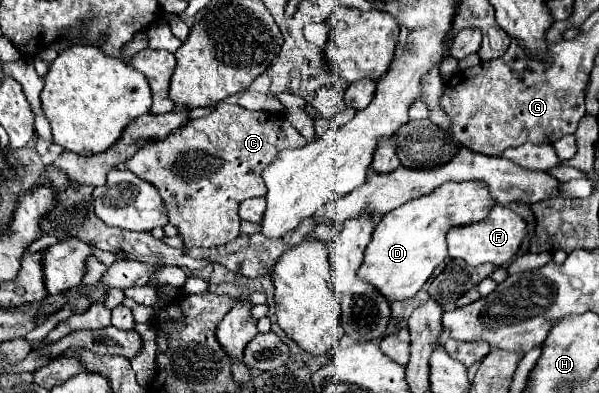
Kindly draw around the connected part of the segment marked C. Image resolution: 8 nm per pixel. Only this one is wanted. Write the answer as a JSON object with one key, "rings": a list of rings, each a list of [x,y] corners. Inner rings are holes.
{"rings":[[[219,103],[215,111],[207,117],[191,119],[189,123],[185,123],[185,127],[177,129],[163,141],[147,143],[143,149],[139,149],[139,153],[135,153],[135,157],[127,161],[127,169],[133,171],[137,177],[143,177],[145,181],[151,181],[159,189],[167,205],[169,223],[173,223],[179,229],[179,235],[187,249],[219,247],[239,237],[239,203],[249,197],[265,195],[267,187],[263,185],[261,173],[267,167],[267,163],[275,159],[275,153],[279,153],[279,149],[303,147],[305,143],[307,139],[301,137],[301,133],[285,119],[285,115],[249,111],[233,103]]]}

